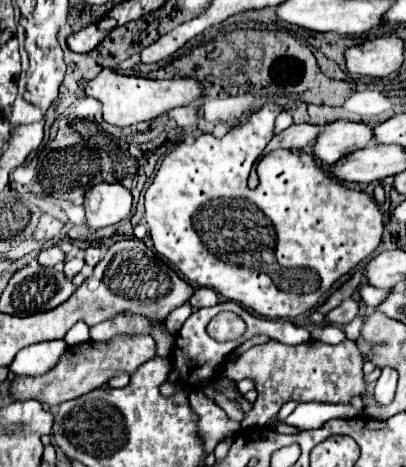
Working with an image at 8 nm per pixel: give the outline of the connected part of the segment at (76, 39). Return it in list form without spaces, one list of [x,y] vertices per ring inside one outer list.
[[[88,24],[88,26],[84,26],[82,30],[70,34],[66,42],[68,42],[68,48],[70,48],[70,50],[84,54],[84,52],[94,50],[94,48],[102,42],[102,38],[104,38],[102,30],[98,30],[96,24]]]

